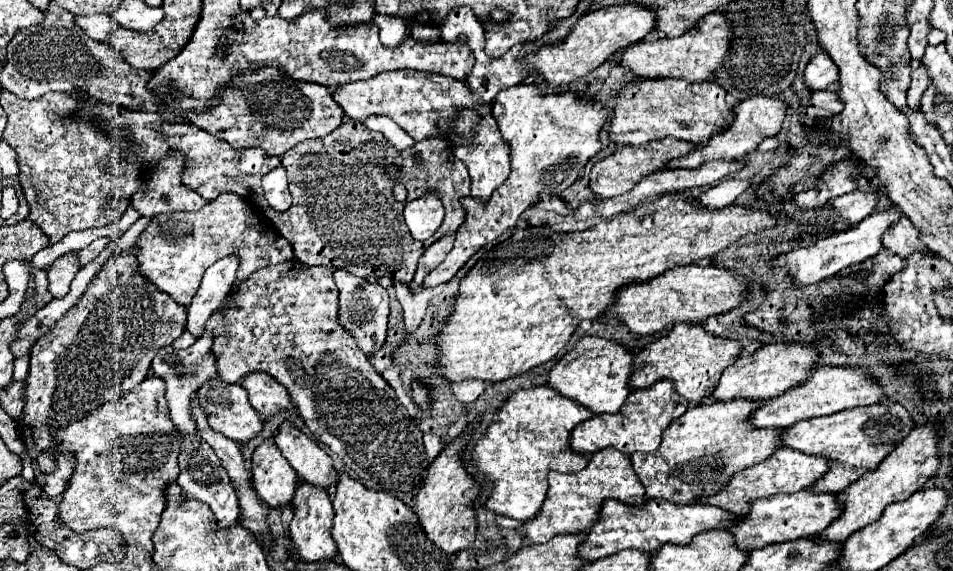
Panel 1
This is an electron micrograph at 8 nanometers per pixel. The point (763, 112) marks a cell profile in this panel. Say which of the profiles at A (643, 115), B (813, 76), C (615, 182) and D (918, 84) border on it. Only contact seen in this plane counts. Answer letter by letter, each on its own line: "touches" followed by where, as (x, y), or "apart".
A: touches (721, 131)
B: apart
C: touches (681, 157)
D: apart

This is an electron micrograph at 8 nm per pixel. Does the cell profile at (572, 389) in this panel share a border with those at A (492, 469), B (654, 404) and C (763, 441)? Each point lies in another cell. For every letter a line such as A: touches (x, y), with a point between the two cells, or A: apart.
A: touches (570, 398)
B: touches (618, 410)
C: apart

